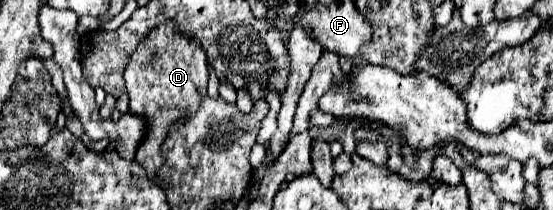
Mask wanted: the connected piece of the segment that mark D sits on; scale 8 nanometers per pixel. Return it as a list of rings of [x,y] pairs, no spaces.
[[[169,21],[169,23],[161,23],[159,27],[155,27],[149,35],[149,39],[145,39],[145,43],[141,43],[137,47],[137,51],[133,53],[131,57],[131,63],[127,65],[125,69],[125,85],[127,85],[127,93],[129,93],[129,111],[133,115],[141,115],[145,119],[145,137],[137,149],[137,155],[135,159],[145,167],[149,179],[161,187],[167,187],[159,177],[157,177],[157,171],[163,167],[165,159],[163,159],[163,153],[161,153],[161,143],[163,139],[167,137],[169,133],[169,127],[185,117],[193,117],[195,111],[199,109],[199,103],[203,97],[207,97],[207,77],[209,77],[209,71],[207,71],[207,61],[205,61],[205,51],[199,47],[197,41],[193,39],[187,39],[185,35],[179,35],[175,25]]]

